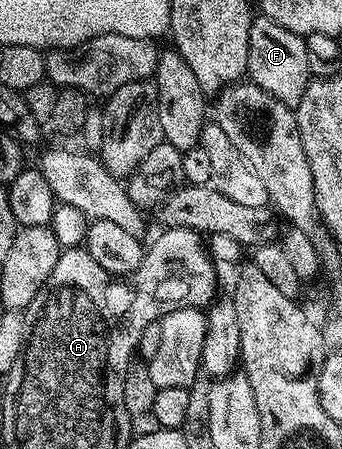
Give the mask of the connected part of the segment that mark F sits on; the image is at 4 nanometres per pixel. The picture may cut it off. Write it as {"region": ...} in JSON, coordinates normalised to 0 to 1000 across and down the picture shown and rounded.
{"region":[[[749,38],[728,62],[722,165],[731,180],[760,192],[787,214],[830,227],[836,236],[871,238],[909,174],[889,78],[845,71],[845,62],[822,62],[822,53],[784,40]]]}

